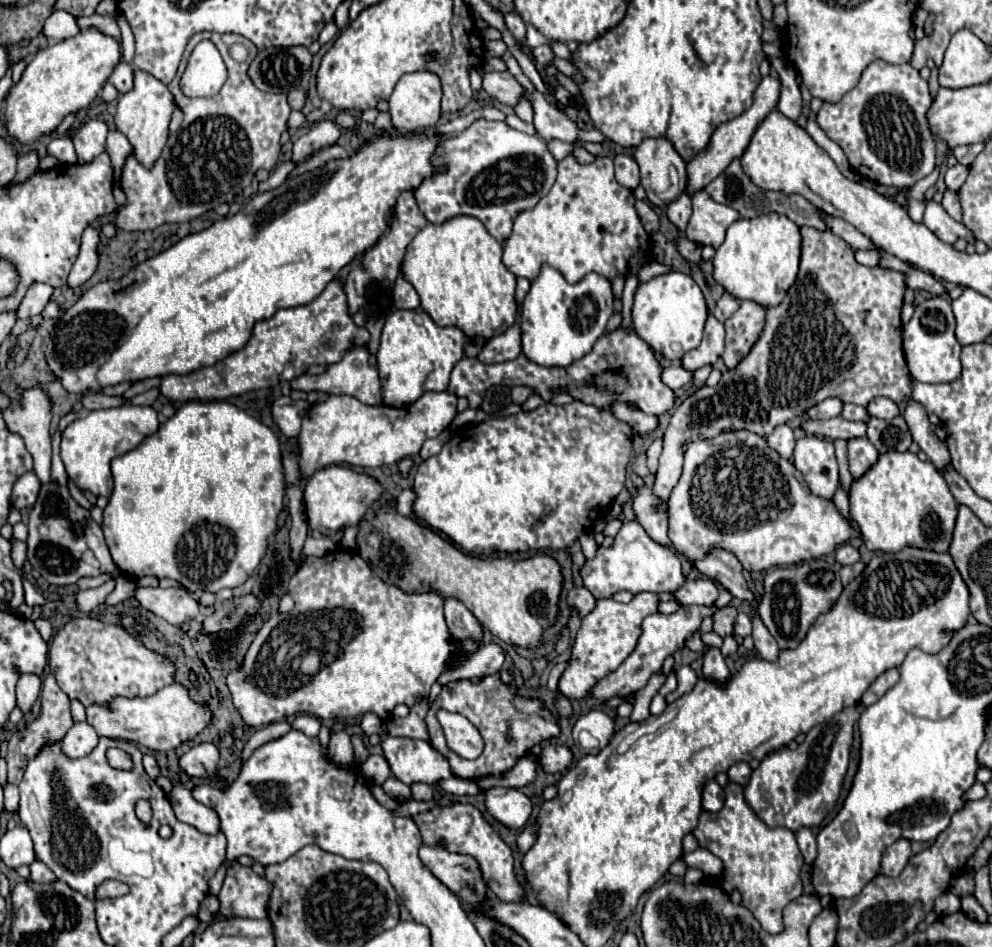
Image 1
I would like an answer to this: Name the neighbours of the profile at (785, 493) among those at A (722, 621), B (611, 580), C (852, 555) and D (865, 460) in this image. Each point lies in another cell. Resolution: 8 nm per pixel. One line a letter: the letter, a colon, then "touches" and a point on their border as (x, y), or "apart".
A: apart
B: touches (676, 553)
C: touches (840, 545)
D: apart

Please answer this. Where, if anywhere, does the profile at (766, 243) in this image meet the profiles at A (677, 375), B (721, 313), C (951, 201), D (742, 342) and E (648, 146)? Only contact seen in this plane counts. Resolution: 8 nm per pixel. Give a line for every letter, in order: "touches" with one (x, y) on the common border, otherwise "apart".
A: apart
B: touches (733, 296)
C: apart
D: touches (755, 302)
E: apart

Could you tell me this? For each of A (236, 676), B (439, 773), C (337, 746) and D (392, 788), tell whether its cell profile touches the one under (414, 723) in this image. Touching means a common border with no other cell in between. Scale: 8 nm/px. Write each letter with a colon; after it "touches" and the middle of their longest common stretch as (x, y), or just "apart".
A: touches (418, 698)
B: touches (405, 737)
C: apart
D: apart

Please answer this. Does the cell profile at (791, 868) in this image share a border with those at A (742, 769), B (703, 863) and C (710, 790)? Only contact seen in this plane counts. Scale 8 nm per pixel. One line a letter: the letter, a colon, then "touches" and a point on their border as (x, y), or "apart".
A: touches (736, 783)
B: touches (717, 857)
C: touches (721, 806)

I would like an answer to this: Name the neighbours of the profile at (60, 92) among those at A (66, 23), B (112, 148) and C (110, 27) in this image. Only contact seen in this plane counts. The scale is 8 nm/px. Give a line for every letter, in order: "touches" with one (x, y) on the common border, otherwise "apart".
A: touches (65, 38)
B: apart
C: touches (102, 33)

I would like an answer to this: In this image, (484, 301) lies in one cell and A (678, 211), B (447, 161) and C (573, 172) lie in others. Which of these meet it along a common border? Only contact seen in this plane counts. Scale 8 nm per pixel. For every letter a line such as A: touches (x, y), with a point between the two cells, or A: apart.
A: apart
B: touches (473, 217)
C: touches (503, 263)

